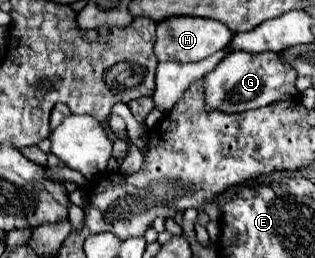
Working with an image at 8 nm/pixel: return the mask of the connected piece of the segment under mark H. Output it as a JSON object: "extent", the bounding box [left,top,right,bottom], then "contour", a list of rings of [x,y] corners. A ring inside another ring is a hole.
{"extent":[154,17,234,63],"contour":[[[170,17],[156,25],[154,55],[158,61],[178,61],[178,63],[196,63],[212,53],[220,51],[232,41],[234,33],[220,21],[200,19],[200,17]]]}

